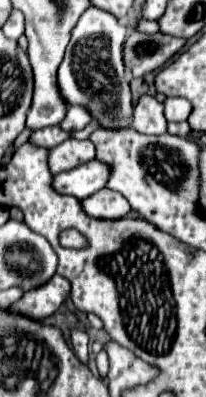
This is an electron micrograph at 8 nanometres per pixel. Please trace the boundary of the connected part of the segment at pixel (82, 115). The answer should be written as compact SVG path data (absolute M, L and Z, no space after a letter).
M70 106L70 114L66 114L66 122L62 122L60 128L66 132L74 132L74 130L82 130L90 122L92 122L92 114L88 108Z

